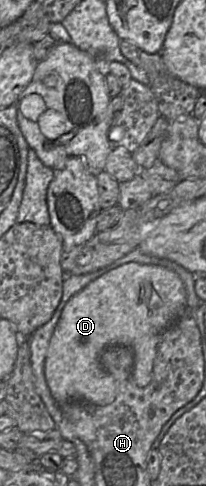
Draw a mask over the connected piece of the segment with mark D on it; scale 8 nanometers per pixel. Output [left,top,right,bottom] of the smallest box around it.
[45,262,187,406]

